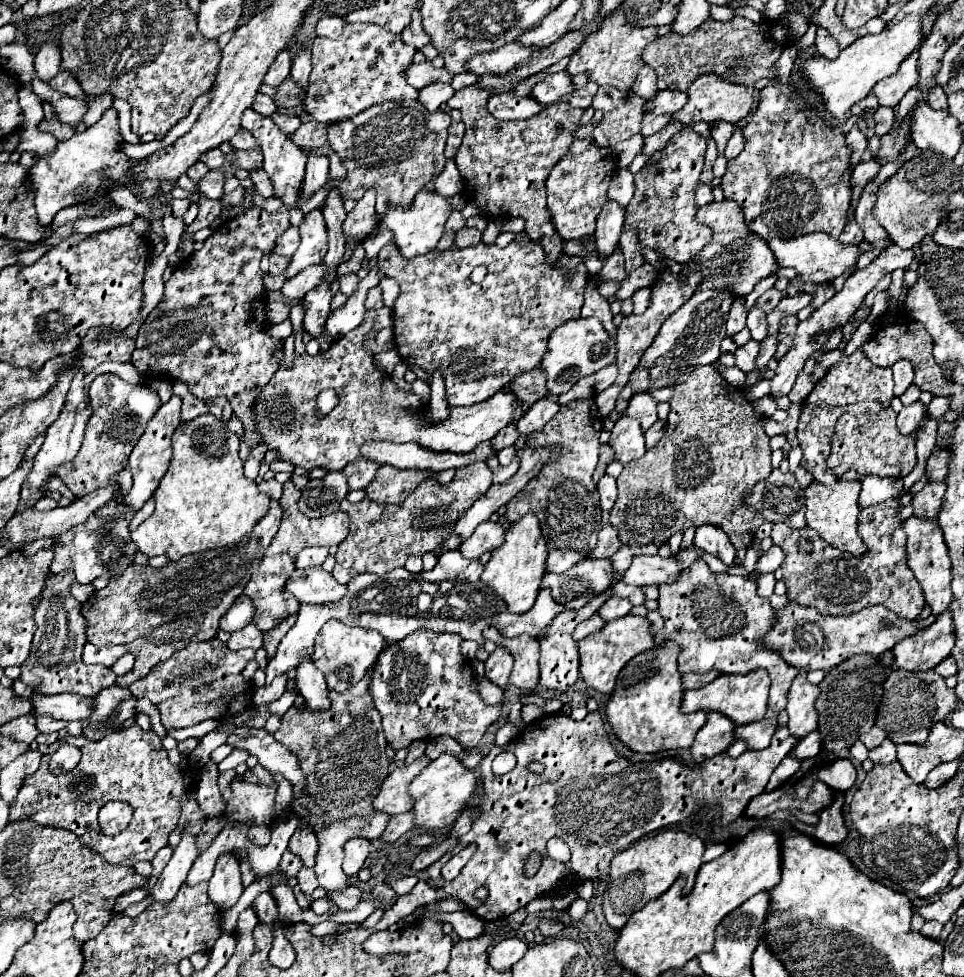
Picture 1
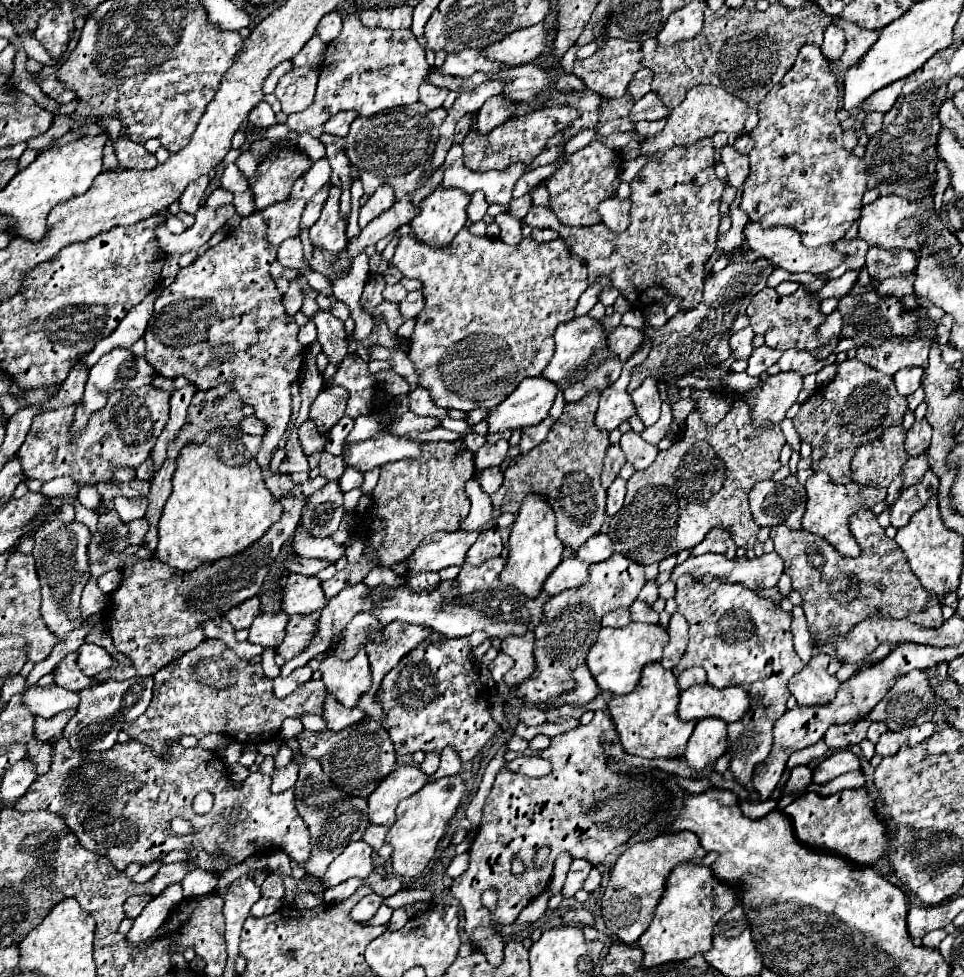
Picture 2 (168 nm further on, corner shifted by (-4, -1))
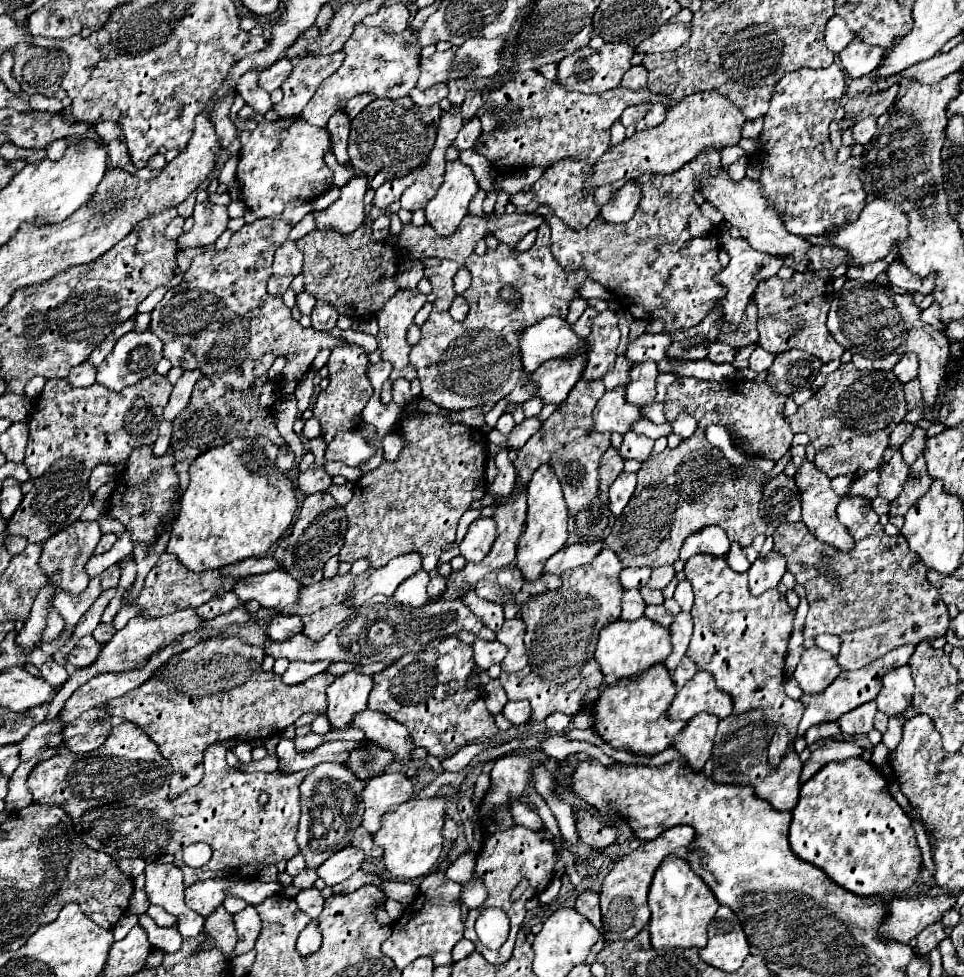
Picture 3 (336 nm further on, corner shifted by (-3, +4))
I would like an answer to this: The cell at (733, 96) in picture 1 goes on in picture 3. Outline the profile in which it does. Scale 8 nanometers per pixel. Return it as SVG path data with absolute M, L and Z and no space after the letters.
M697 92L685 96L671 108L667 108L665 120L649 130L637 130L631 138L611 146L595 164L585 182L585 194L591 190L613 184L615 180L637 180L643 174L673 174L687 162L697 158L703 150L723 150L735 146L741 140L741 126L745 122L743 112L717 92Z

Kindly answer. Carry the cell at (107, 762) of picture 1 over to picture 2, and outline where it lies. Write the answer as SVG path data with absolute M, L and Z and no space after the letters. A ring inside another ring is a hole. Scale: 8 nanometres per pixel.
M58 739L54 743L50 771L34 779L34 783L28 787L22 799L18 799L14 809L20 813L42 809L60 815L64 823L70 827L70 831L78 837L82 847L86 847L96 855L108 857L118 871L124 871L128 863L148 865L150 861L164 857L166 853L176 849L188 851L190 859L194 859L196 853L202 849L206 849L208 853L220 849L236 863L242 863L244 859L256 853L270 853L280 849L298 865L304 865L310 859L312 843L310 843L310 831L306 823L302 823L302 817L294 807L294 789L274 795L270 793L270 783L272 783L270 777L262 775L260 771L250 773L248 779L242 783L230 781L228 769L222 763L222 759L218 759L216 753L200 747L184 749L180 743L172 743L168 753L160 757L148 745L130 739L128 743L116 743L108 751L88 753L88 751L64 751ZM200 791L210 791L214 795L214 807L208 815L196 815L192 811L192 801ZM174 817L188 819L194 825L194 841L182 841L172 833L170 821Z

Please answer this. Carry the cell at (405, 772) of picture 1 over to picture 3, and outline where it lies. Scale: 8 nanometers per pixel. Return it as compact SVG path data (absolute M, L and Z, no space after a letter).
M379 774L367 780L361 798L365 804L365 814L361 826L375 834L381 826L381 816L387 808L403 804L413 796L413 782L405 774Z

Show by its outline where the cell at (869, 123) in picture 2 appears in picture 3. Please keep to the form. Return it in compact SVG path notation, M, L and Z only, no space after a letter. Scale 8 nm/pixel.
M863 118L861 122L857 122L853 126L853 138L855 138L855 144L869 144L873 134L875 134L875 118Z

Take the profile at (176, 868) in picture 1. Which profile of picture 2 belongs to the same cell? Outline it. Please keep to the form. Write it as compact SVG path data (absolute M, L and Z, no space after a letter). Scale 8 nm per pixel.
M172 883L160 895L156 895L144 907L144 911L134 919L134 925L126 935L130 939L130 943L138 945L138 943L144 943L146 939L150 939L156 933L156 929L166 921L166 917L174 911L174 907L178 903L182 903L182 899L184 899L184 895L182 895L180 883Z

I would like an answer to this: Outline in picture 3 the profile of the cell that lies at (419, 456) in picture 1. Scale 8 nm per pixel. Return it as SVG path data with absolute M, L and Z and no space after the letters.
M339 432L333 436L331 444L327 446L325 458L327 460L339 460L347 466L361 466L369 456L373 456L373 448L367 444L367 440L357 432Z

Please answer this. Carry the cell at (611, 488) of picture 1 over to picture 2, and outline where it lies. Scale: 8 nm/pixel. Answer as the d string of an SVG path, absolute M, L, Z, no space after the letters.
M616 477L614 483L608 487L608 505L606 505L606 515L616 515L618 509L622 507L624 501L624 493L626 493L626 481L622 477Z

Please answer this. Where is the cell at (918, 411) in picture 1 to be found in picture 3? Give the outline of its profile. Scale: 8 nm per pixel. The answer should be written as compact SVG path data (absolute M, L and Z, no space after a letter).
M915 428L913 434L905 440L905 444L901 446L901 452L903 452L903 462L907 466L911 466L921 454L923 454L923 448L925 448L925 430L923 428Z

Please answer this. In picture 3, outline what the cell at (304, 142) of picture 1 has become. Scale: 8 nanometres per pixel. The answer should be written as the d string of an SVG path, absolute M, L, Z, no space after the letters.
M359 94L359 96L355 96L355 98L351 98L349 102L347 102L347 106L345 106L345 112L349 114L349 118L353 118L355 114L359 114L369 102L373 102L375 100L375 96L373 94Z

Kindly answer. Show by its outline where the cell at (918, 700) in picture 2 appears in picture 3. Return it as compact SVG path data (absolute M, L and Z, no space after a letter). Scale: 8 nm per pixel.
M899 666L889 670L881 678L883 686L877 696L877 706L887 716L901 716L911 706L911 692L913 692L913 678L909 666Z

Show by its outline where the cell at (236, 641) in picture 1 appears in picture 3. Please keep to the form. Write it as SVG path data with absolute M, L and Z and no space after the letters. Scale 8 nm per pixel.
M277 614L271 618L271 622L267 626L267 634L275 642L283 642L295 634L301 634L301 632L303 632L303 620L299 616Z

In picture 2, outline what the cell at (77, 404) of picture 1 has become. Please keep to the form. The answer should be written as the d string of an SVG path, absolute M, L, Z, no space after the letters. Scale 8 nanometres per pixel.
M112 349L108 355L102 355L100 361L88 371L88 381L86 381L86 389L84 389L84 397L80 401L80 405L76 405L74 411L74 421L70 423L70 435L78 435L86 429L90 417L104 407L106 403L106 395L114 389L138 389L144 385L150 385L154 379L154 369L146 363L146 359L134 359L134 355L130 355L130 349Z

